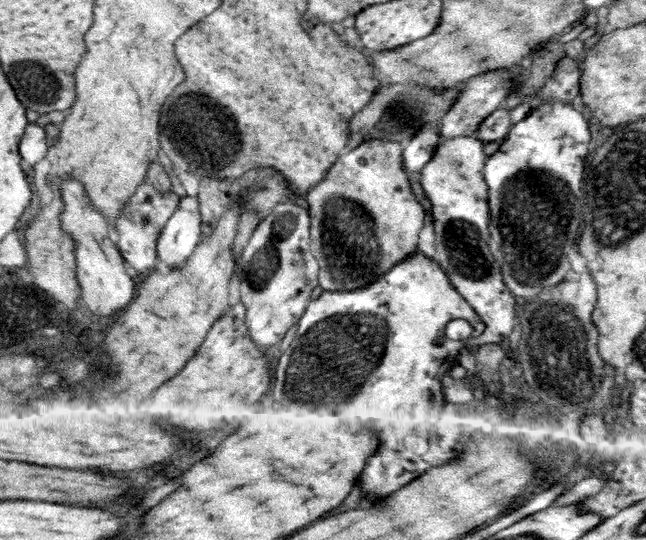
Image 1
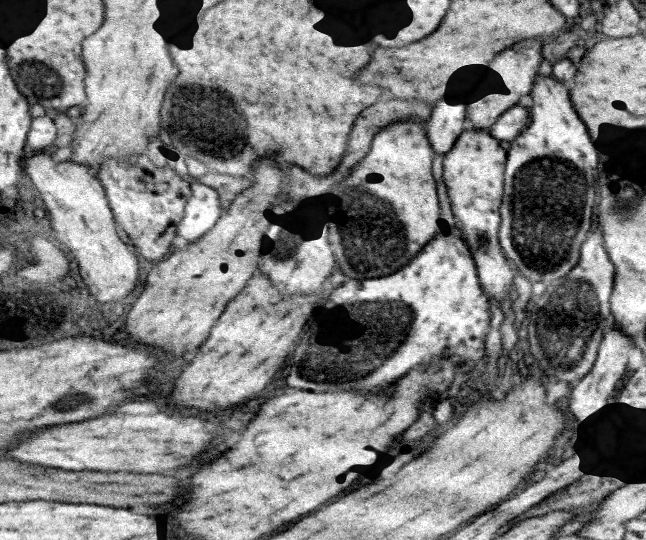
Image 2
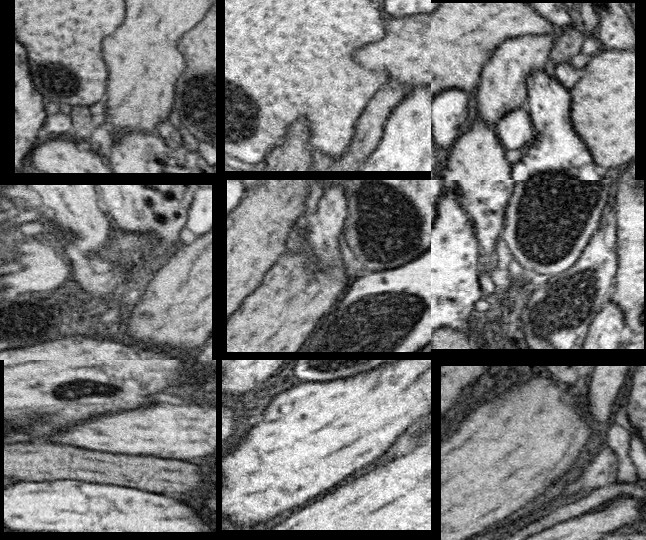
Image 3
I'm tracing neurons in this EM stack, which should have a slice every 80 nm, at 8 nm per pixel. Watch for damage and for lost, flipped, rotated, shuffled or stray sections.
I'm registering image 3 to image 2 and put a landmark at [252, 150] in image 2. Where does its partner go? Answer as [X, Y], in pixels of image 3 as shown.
[266, 140]

